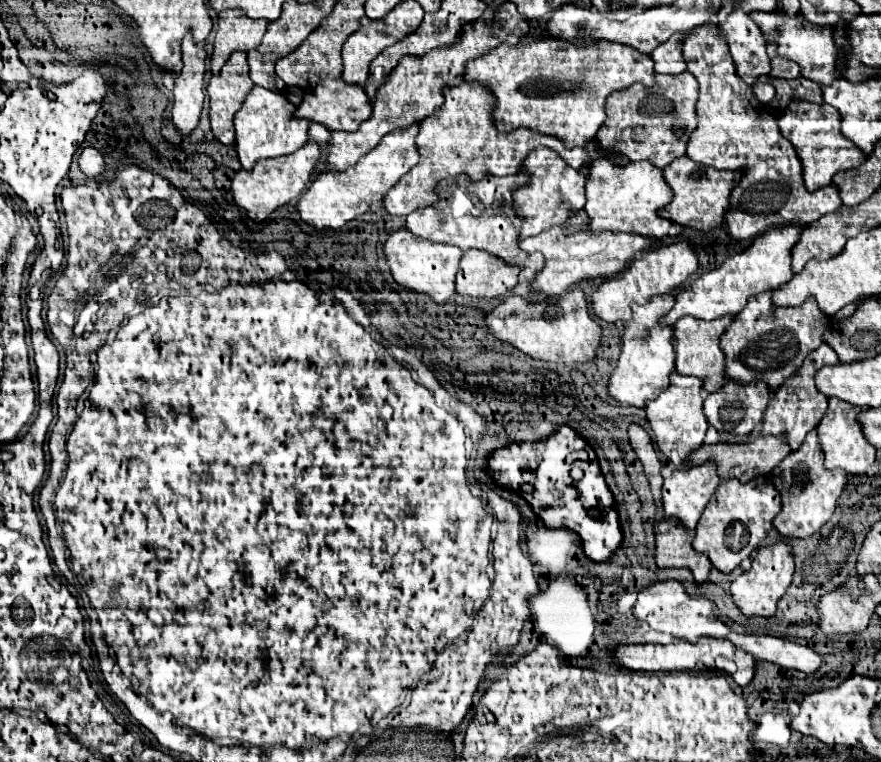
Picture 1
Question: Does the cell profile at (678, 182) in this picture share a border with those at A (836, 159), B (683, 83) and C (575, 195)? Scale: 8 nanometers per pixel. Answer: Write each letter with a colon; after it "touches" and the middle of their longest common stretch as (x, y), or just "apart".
A: apart
B: touches (673, 160)
C: apart

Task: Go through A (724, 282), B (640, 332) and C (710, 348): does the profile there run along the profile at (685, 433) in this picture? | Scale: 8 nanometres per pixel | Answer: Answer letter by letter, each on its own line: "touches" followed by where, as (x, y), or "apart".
A: apart
B: touches (661, 391)
C: touches (694, 377)

